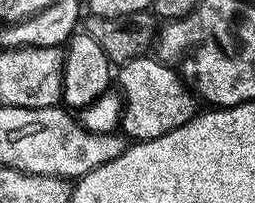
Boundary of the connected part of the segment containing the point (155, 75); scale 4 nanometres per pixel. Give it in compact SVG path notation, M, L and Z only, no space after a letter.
M153 55L131 58L128 62L120 64L115 71L115 83L120 95L123 97L123 117L121 120L122 132L136 142L155 140L171 132L182 123L188 123L193 116L199 113L199 101L195 93L187 87L183 79L173 67L168 66L163 60Z

